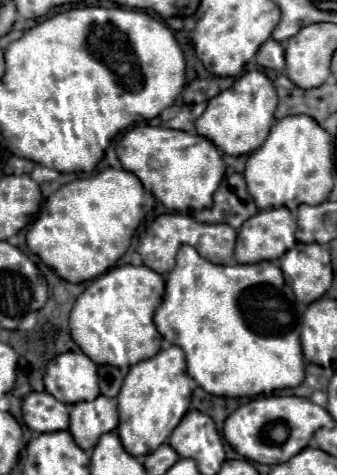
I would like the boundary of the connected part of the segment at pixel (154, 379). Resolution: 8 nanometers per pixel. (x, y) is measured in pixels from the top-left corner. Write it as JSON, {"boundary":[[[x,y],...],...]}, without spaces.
{"boundary":[[[178,346],[160,350],[154,358],[138,362],[126,374],[118,394],[118,436],[124,450],[132,456],[146,456],[168,440],[190,408],[192,378],[186,374],[186,358]]]}

